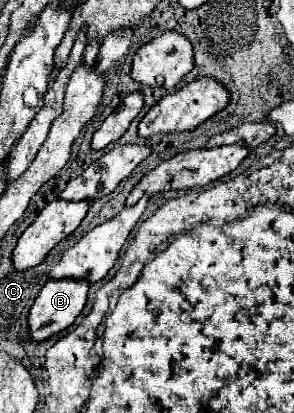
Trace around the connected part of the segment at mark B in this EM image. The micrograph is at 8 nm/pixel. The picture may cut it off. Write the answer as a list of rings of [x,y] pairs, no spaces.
[[[50,279],[38,293],[30,313],[30,339],[46,341],[74,323],[86,305],[88,283],[76,279]]]

